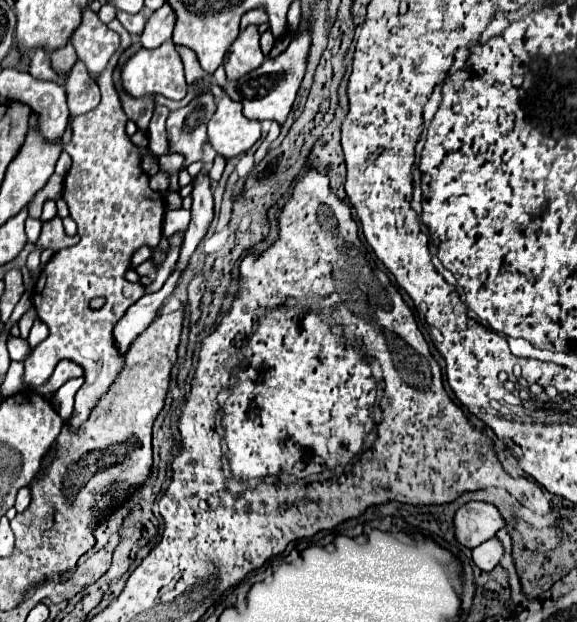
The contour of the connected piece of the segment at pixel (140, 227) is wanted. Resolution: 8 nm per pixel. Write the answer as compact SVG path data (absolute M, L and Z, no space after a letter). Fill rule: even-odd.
M117 19L109 23L109 29L121 35L121 45L111 57L107 69L97 77L101 103L97 109L85 115L71 117L73 139L65 145L73 165L65 177L63 199L69 205L71 219L77 223L81 241L75 247L57 251L49 265L43 267L41 281L37 279L35 283L33 303L39 319L49 327L49 337L41 341L25 361L27 385L45 385L61 359L71 359L83 367L85 383L75 397L75 411L71 419L67 419L67 425L73 431L77 431L89 419L97 401L105 395L105 391L109 391L113 381L125 369L125 357L115 345L113 327L125 315L125 311L145 295L145 285L125 279L133 253L139 247L149 245L155 249L151 259L157 268L167 256L167 253L157 249L163 235L165 199L159 191L151 189L151 177L141 167L143 155L153 153L149 147L135 145L125 133L127 115L113 83L117 61L121 53L133 43L131 33ZM95 297L105 299L101 309L89 307L89 301Z

